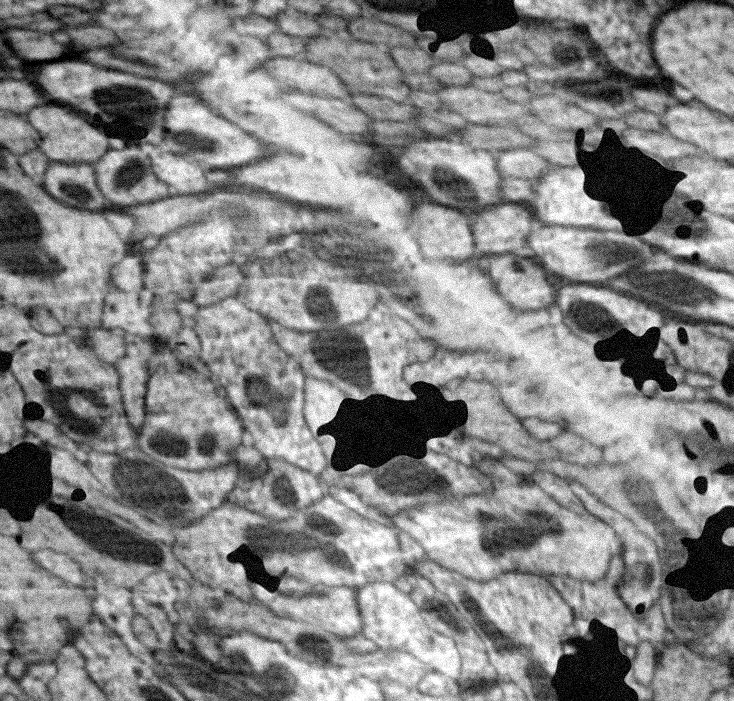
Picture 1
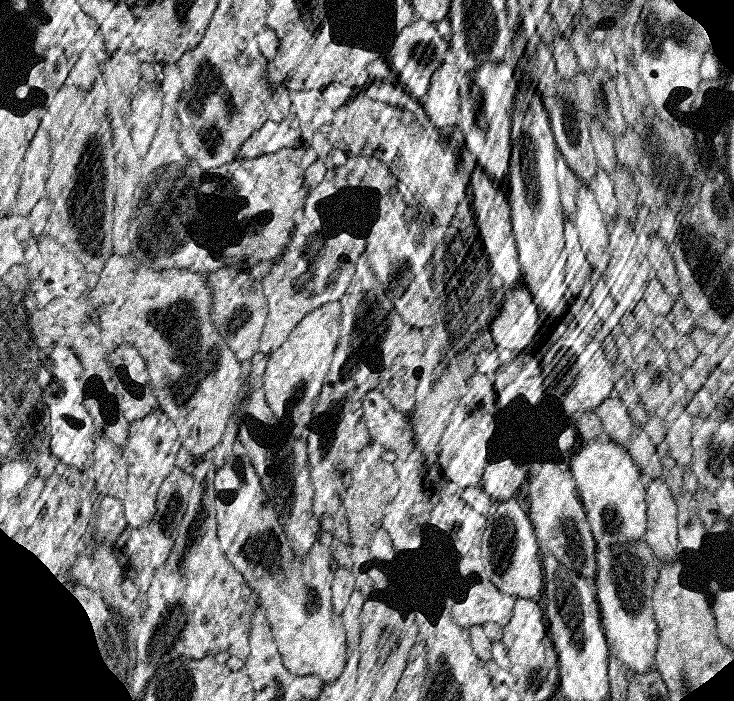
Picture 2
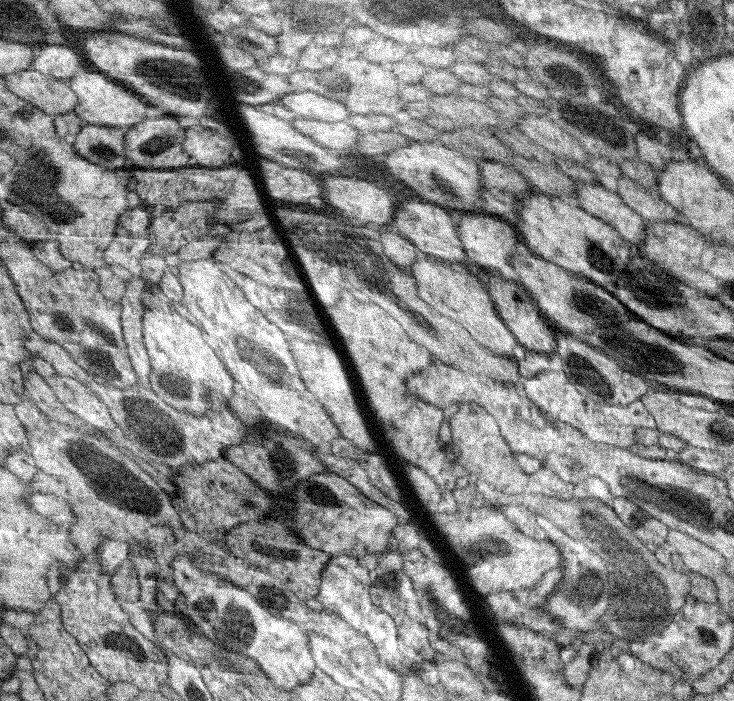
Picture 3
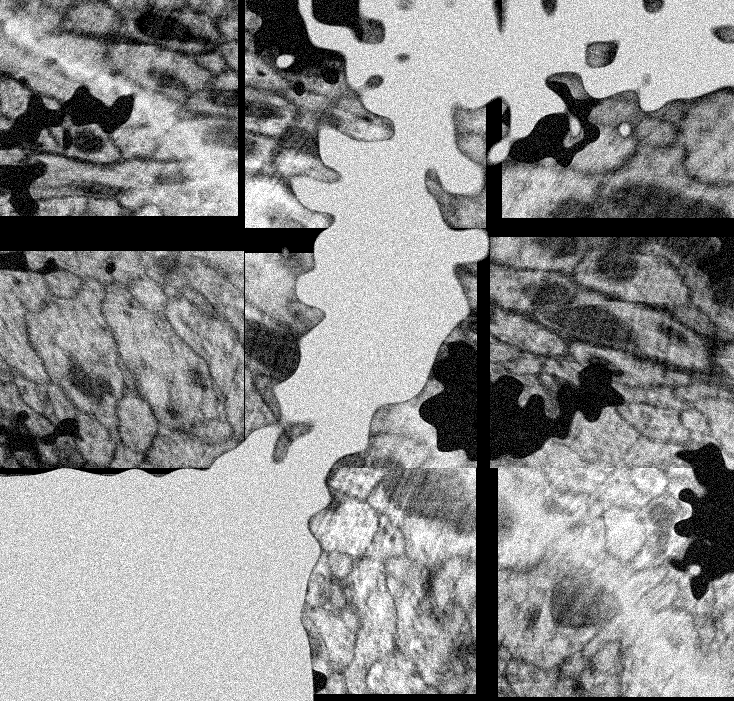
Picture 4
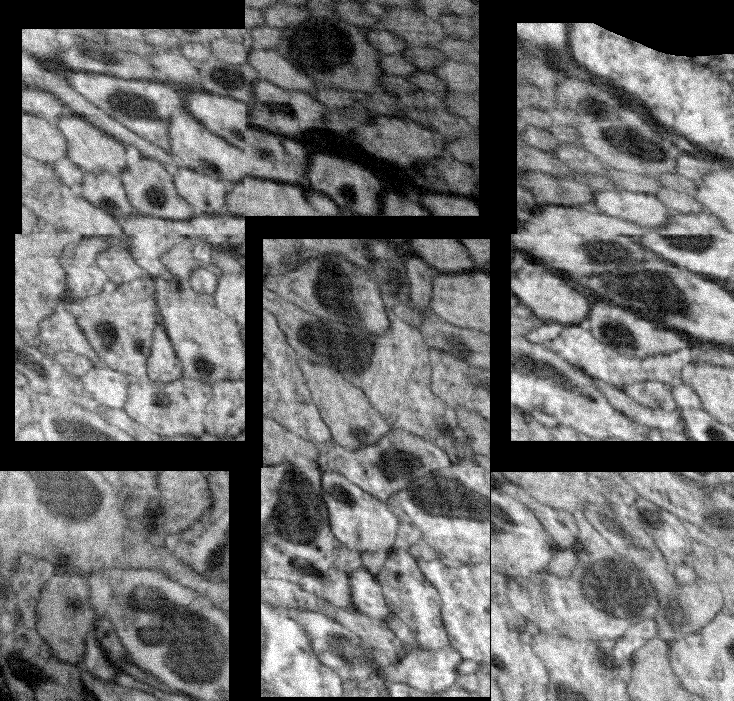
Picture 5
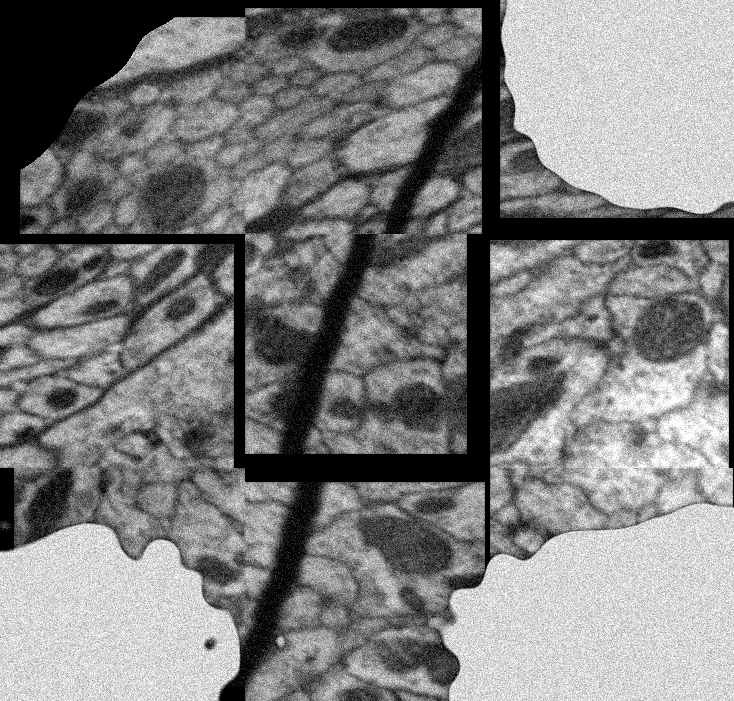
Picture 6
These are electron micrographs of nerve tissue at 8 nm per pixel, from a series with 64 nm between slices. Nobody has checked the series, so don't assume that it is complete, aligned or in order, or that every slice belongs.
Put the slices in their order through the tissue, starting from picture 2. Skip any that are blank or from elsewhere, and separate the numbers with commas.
2, 1, 3, 5, 6, 4

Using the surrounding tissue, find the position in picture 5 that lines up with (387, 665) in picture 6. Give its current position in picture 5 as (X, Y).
(120, 601)

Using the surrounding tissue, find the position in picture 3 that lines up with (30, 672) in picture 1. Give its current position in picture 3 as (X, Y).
(11, 617)

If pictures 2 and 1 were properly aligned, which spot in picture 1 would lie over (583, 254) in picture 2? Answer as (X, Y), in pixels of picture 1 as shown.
(339, 100)

